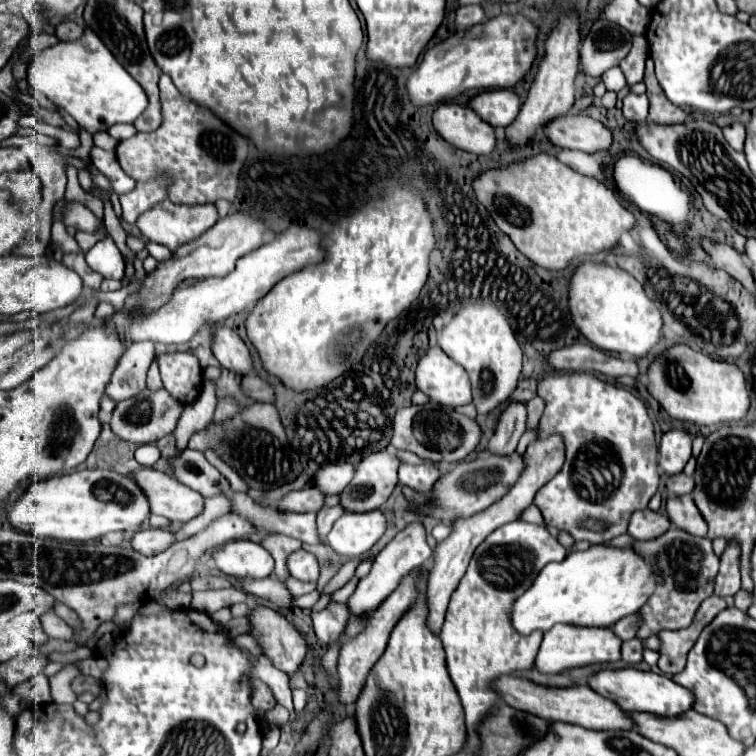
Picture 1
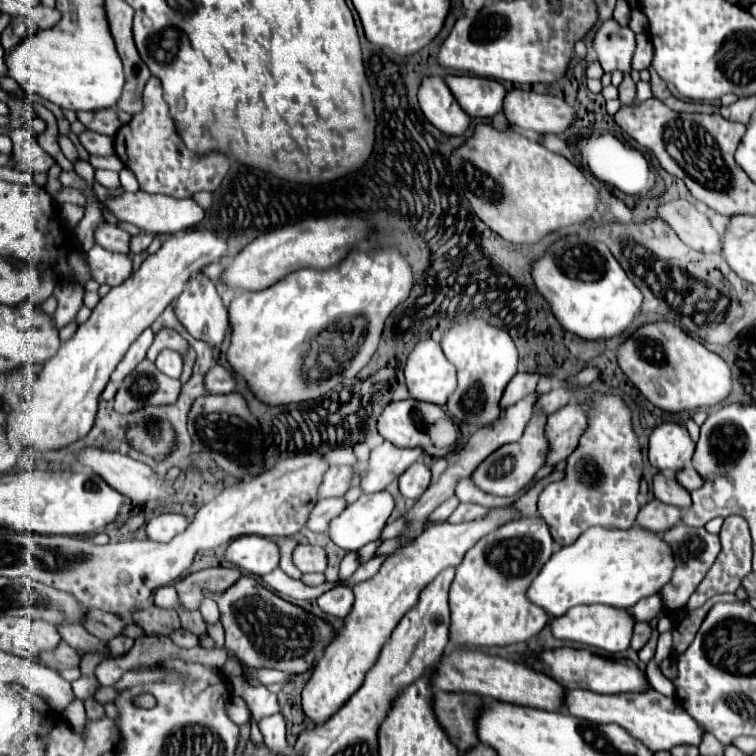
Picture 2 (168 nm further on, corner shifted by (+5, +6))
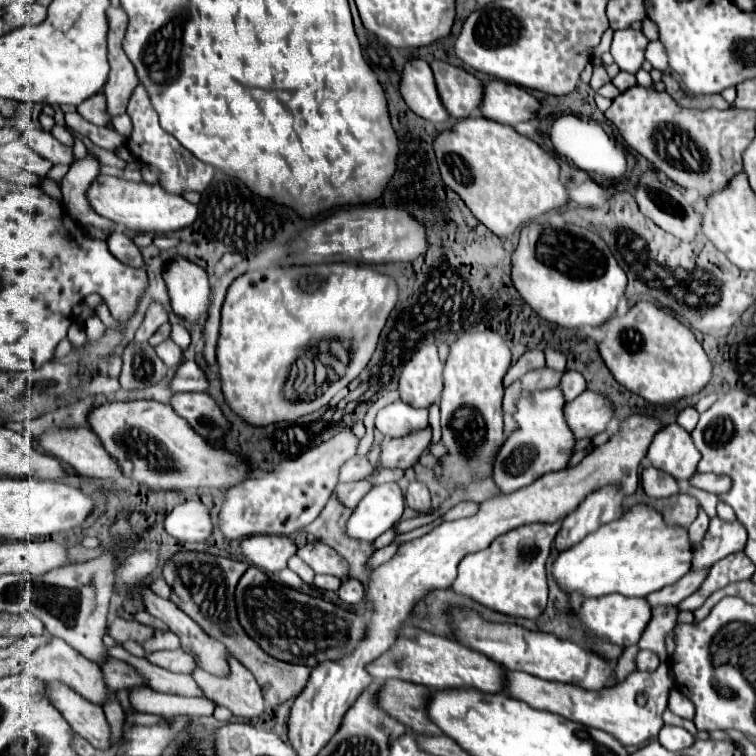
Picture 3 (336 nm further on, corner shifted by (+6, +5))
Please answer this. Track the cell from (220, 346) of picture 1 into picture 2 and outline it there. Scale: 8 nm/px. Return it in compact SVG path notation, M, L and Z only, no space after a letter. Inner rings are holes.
M203 273L191 277L187 289L175 303L175 315L183 327L199 341L221 345L229 329L227 309L215 289L215 283Z

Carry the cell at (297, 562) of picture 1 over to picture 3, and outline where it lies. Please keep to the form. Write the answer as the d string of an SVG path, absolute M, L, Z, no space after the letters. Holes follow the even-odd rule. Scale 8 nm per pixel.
M314 542L314 544L306 544L304 548L298 550L298 556L316 572L316 574L330 574L330 576L338 576L342 580L348 578L348 562L330 546L322 544L322 542Z

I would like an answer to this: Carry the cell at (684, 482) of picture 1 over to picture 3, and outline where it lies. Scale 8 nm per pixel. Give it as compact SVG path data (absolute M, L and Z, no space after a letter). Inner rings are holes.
M694 474L690 484L714 494L724 494L730 490L732 480L728 476L716 476L716 474Z

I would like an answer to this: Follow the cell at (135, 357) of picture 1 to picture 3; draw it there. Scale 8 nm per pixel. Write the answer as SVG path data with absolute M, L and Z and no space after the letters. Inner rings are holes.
M152 302L144 314L144 320L140 324L140 328L136 330L136 342L146 342L164 322L168 322L168 312L164 310L164 306L160 302Z

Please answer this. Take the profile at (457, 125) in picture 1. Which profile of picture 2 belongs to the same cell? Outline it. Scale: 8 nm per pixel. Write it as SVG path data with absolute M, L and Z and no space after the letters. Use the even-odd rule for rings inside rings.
M427 77L419 87L419 105L425 107L425 117L445 135L461 137L471 125L471 117L459 107L441 77Z

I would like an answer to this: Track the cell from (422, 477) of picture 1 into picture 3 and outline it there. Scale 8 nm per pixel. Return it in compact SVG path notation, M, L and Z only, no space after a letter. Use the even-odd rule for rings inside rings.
M418 480L410 482L404 498L406 498L406 504L408 504L414 512L418 512L418 514L430 512L430 500L432 500L432 498L430 498L430 492L428 492L426 484L422 484L422 482L418 482Z

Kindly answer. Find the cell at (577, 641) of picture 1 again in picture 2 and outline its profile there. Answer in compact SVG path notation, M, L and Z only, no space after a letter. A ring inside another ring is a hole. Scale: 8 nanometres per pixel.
M581 605L567 611L563 617L551 619L549 629L551 635L559 641L573 641L573 643L583 643L589 647L603 649L607 653L619 653L629 647L633 625L635 623L625 609L607 609L605 605Z

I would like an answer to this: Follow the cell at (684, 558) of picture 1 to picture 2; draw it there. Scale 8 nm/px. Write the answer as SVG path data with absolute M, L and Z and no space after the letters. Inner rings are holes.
M683 521L677 523L675 527L671 527L669 531L665 531L665 533L663 533L663 541L665 541L665 543L671 547L671 551L673 551L675 571L673 571L671 581L659 591L659 597L661 597L661 601L663 601L663 607L661 607L661 613L659 613L655 619L649 621L653 633L651 633L651 639L647 641L647 645L639 651L639 659L641 659L643 663L647 663L647 661L655 655L657 637L659 637L659 633L657 633L657 621L659 621L663 615L673 615L673 613L679 613L679 611L685 609L689 597L693 595L693 591L697 589L697 585L703 581L705 573L711 569L711 565L713 565L713 561L715 561L715 557L717 557L717 553L719 553L719 549L721 549L721 543L719 543L719 537L717 537L717 535L707 533L703 527L699 527L699 529L697 529L697 527L689 527L689 525L685 525Z

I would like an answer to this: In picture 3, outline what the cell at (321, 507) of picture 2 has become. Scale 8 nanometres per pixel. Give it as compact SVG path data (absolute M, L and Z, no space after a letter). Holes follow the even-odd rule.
M358 480L358 482L348 482L348 484L338 484L336 486L336 496L340 502L348 508L356 508L356 504L364 498L364 494L372 488L368 480Z

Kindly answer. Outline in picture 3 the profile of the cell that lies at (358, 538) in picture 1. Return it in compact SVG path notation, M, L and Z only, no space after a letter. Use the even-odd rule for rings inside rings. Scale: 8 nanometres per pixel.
M396 482L374 486L348 520L348 534L358 540L376 540L392 528L404 512L404 496Z

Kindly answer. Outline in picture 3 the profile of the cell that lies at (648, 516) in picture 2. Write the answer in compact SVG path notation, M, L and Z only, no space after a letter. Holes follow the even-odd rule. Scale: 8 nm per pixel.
M674 494L670 498L660 498L654 502L654 508L660 510L666 522L674 526L690 526L700 510L700 502L690 494Z

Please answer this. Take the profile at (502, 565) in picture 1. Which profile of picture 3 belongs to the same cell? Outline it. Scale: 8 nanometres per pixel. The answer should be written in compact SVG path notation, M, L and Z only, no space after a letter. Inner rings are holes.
M528 524L498 536L486 550L464 556L458 564L458 578L452 588L460 594L468 594L480 604L488 604L492 610L500 610L510 616L536 618L546 608L548 582L546 560L552 548L552 540L560 530L556 524Z

